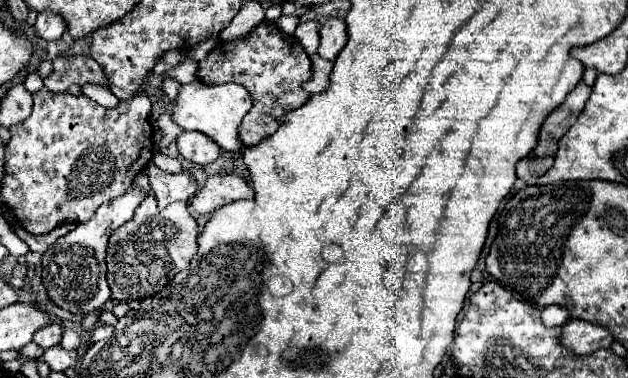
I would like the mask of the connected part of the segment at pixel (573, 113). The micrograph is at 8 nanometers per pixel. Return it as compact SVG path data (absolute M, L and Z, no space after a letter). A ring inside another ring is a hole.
M583 81L567 95L567 99L561 103L559 109L555 109L543 123L539 143L533 151L533 155L543 157L543 155L555 155L557 143L563 137L563 133L575 123L579 117L579 111L585 107L585 101L591 95L591 87L585 85Z

